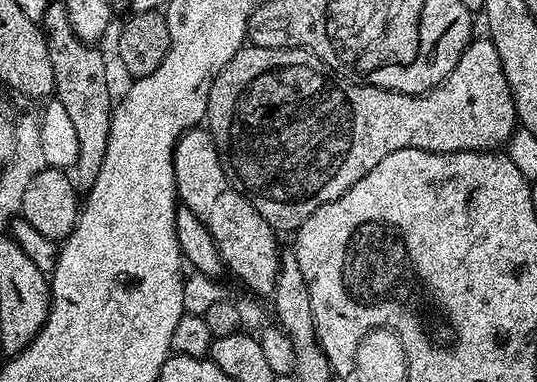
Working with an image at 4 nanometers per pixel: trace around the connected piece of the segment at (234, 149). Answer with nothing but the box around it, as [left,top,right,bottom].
[205,36,517,232]

